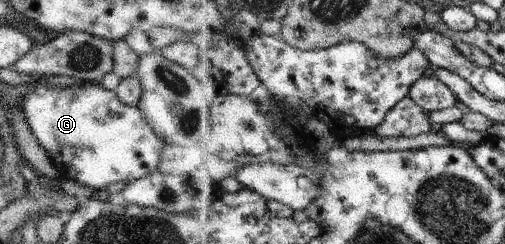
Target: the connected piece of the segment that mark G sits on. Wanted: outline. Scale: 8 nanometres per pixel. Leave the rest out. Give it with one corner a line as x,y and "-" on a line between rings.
100,84
70,88
36,86
27,91
22,110
31,132
36,136
40,146
46,150
47,156
51,158
61,176
76,180
86,187
90,186
96,194
103,194
110,184
124,182
130,185
136,180
150,177
159,168
165,143
146,123
138,105
124,105
114,90
104,90

